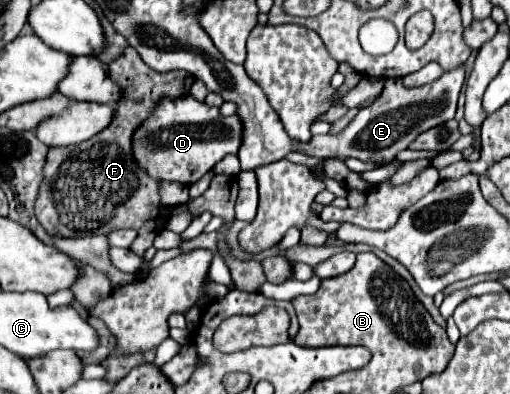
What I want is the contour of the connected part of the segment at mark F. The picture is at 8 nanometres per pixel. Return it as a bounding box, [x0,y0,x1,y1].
[35,47,195,255]

